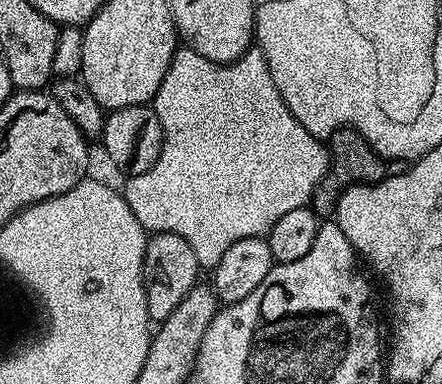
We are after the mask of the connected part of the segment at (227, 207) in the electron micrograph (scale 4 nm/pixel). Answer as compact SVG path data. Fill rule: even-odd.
M181 45L174 52L174 56L170 60L170 68L150 105L158 116L158 124L162 124L164 139L160 155L146 172L133 174L129 177L122 193L126 204L130 204L130 212L134 212L134 216L138 216L138 224L142 224L145 232L149 235L182 236L182 240L186 240L186 244L190 244L190 248L194 248L194 256L198 256L201 267L216 267L218 260L222 260L226 248L230 248L230 244L238 244L238 240L243 238L264 238L270 232L270 228L274 224L278 224L278 220L282 220L282 216L286 216L286 212L294 212L294 208L308 206L312 201L312 193L316 191L316 186L330 169L327 145L310 132L306 132L306 128L302 128L302 124L298 124L294 112L290 112L290 108L286 108L286 100L282 100L282 92L278 92L278 88L274 85L274 76L270 76L270 64L266 64L264 53L258 48L249 48L238 60L221 64L206 60L206 56L194 52L186 45Z

